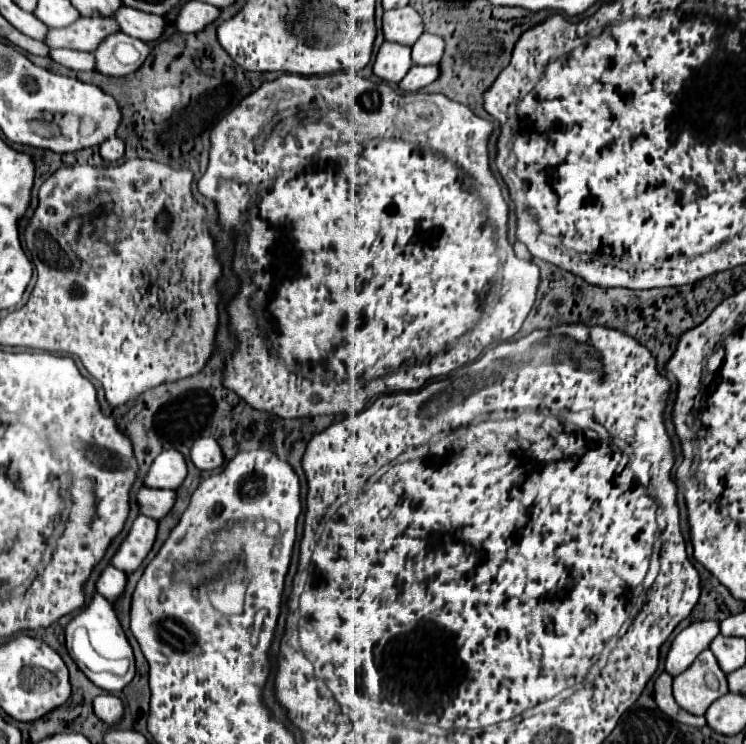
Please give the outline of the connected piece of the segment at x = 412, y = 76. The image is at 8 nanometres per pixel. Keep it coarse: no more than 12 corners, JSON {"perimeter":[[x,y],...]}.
{"perimeter":[[414,65],[400,81],[402,91],[424,89],[440,75],[438,65]]}

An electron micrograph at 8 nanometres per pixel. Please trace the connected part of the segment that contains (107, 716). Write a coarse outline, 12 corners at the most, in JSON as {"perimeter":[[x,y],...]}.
{"perimeter":[[102,693],[94,699],[94,713],[116,727],[124,705],[116,695]]}

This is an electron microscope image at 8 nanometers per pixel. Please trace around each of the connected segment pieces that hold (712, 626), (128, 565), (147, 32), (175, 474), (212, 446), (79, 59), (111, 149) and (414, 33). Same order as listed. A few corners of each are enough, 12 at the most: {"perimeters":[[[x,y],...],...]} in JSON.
{"perimeters":[[[720,621],[690,623],[664,661],[676,677],[710,647]],[[140,515],[112,565],[134,573],[150,553],[158,521]],[[130,7],[114,15],[120,31],[140,41],[156,41],[166,21]],[[166,449],[154,459],[144,483],[178,489],[188,467],[184,455]],[[212,437],[196,439],[192,463],[204,471],[218,469],[224,455]],[[52,49],[50,57],[72,71],[94,71],[92,53]],[[112,137],[100,145],[100,155],[110,163],[124,155],[122,139]],[[408,5],[386,11],[386,41],[412,47],[424,33],[422,17]]]}

